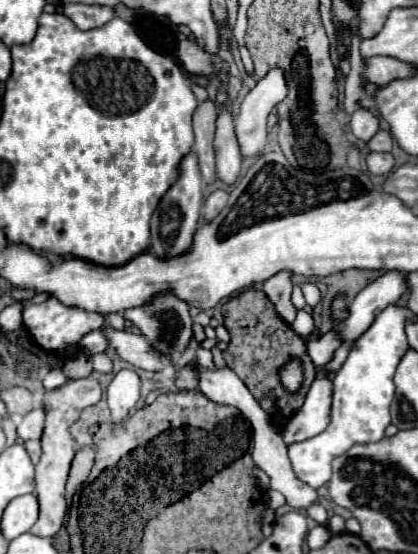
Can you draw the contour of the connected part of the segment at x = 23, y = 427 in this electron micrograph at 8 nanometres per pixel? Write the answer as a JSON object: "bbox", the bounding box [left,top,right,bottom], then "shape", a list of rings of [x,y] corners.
{"bbox":[18,408,44,440],"shape":[[[44,408],[28,412],[18,424],[18,436],[22,440],[40,440],[44,430]]]}

